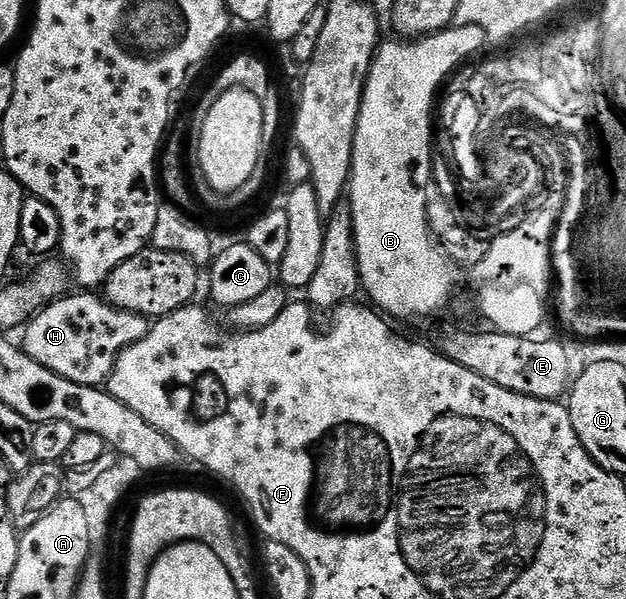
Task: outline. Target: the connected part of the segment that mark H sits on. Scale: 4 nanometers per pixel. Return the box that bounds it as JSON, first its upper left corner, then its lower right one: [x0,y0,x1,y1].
[22,290,150,388]

